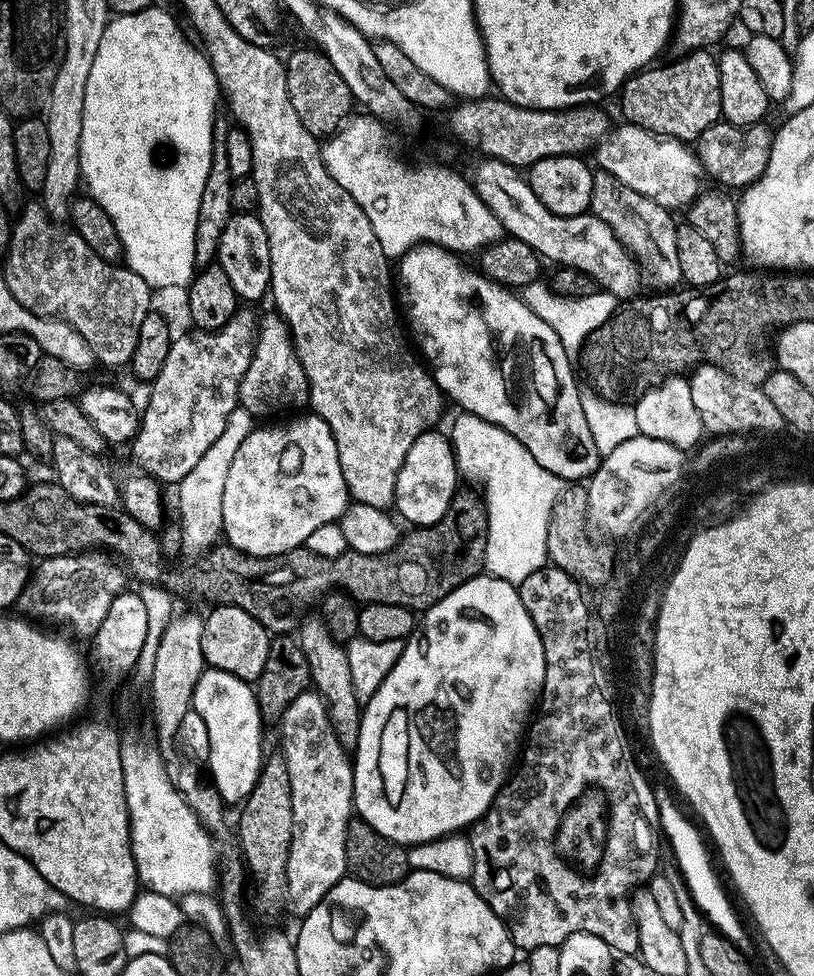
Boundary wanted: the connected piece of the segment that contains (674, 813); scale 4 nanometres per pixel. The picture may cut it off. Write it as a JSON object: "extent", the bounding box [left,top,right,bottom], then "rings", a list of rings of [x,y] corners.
{"extent":[656,799,748,949],"rings":[[[657,799],[656,809],[660,812],[660,826],[663,835],[672,843],[672,852],[676,855],[675,867],[688,883],[688,890],[692,893],[692,899],[696,901],[696,907],[706,917],[707,923],[713,929],[724,933],[728,939],[734,941],[736,945],[742,949],[747,949],[748,936],[744,933],[744,928],[740,925],[738,917],[732,913],[732,904],[728,901],[728,896],[724,893],[724,888],[720,885],[720,880],[716,877],[716,872],[712,869],[712,864],[708,861],[708,852],[704,849],[705,837],[702,835],[701,829],[691,824],[682,813],[676,809],[676,804],[672,800]]]}

